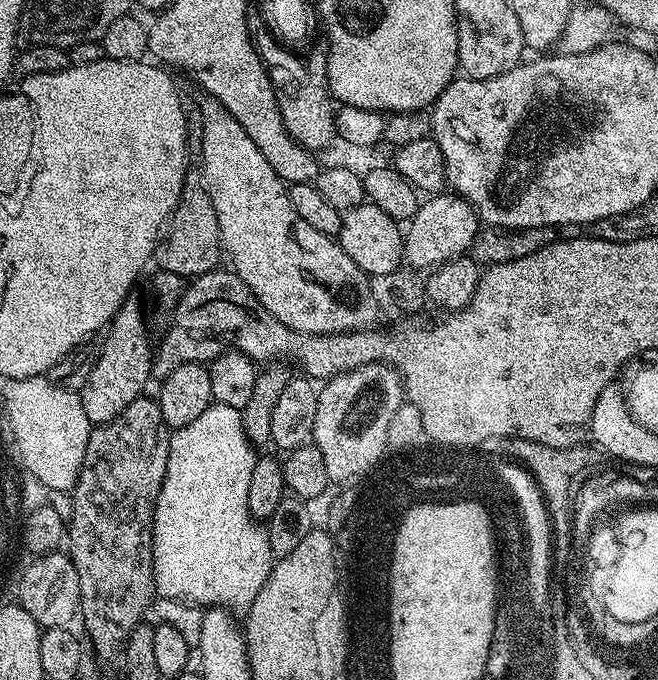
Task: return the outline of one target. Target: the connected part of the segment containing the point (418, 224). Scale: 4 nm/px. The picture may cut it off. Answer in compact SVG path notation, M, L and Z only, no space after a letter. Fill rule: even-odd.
M455 194L427 197L419 210L407 221L404 233L404 260L419 270L431 270L471 249L474 238L482 231L482 221L476 211Z

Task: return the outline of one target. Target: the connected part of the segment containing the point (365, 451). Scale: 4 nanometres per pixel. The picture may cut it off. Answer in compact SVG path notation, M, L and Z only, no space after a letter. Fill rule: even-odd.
M363 364L323 381L316 397L318 414L314 414L312 439L318 450L322 450L322 462L326 462L329 481L352 482L363 477L385 459L390 418L394 418L394 410L398 410L398 406L405 403L404 382L400 379L400 373L391 364Z

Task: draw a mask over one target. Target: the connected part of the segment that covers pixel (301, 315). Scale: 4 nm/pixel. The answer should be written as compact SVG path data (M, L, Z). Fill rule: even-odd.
M203 97L200 104L200 158L202 160L203 185L214 205L218 219L220 245L223 255L229 258L231 269L250 286L254 298L295 332L305 334L334 334L335 332L357 332L373 327L380 316L380 308L372 297L369 277L342 250L339 239L314 230L290 206L288 184L277 174L274 166L266 162L266 154L254 146L250 134L242 128L233 115L212 97Z

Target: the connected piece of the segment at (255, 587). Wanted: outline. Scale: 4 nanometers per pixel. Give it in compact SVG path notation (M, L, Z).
M213 402L206 410L202 410L202 414L198 414L198 418L194 418L194 422L175 429L171 433L171 437L170 458L166 462L166 474L162 482L162 490L158 494L158 502L154 510L154 522L152 523L152 561L154 562L157 593L161 597L163 595L169 596L172 600L197 600L198 603L204 604L203 606L227 606L237 613L239 613L238 611L240 611L240 614L247 613L248 608L254 602L254 598L258 598L258 590L262 590L262 586L270 574L274 557L272 551L264 544L263 525L252 519L252 515L248 513L248 505L240 502L237 503L237 508L228 508L227 502L220 500L220 480L228 480L231 476L248 477L250 470L254 470L254 462L256 461L253 445L248 443L244 433L244 423L240 417L240 409L234 406L222 406Z

